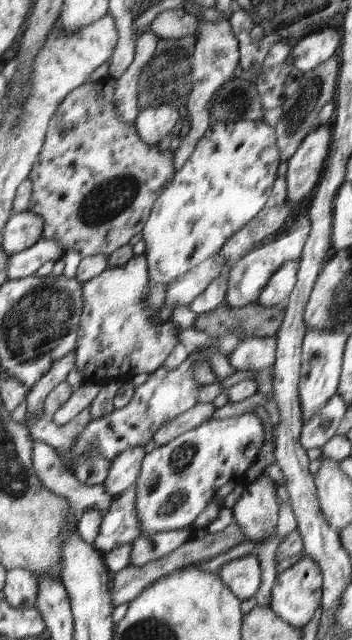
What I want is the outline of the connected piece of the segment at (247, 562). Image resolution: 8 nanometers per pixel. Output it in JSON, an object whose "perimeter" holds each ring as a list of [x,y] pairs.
{"perimeter":[[[256,552],[225,562],[217,573],[241,601],[255,596],[261,585],[261,567]]]}

